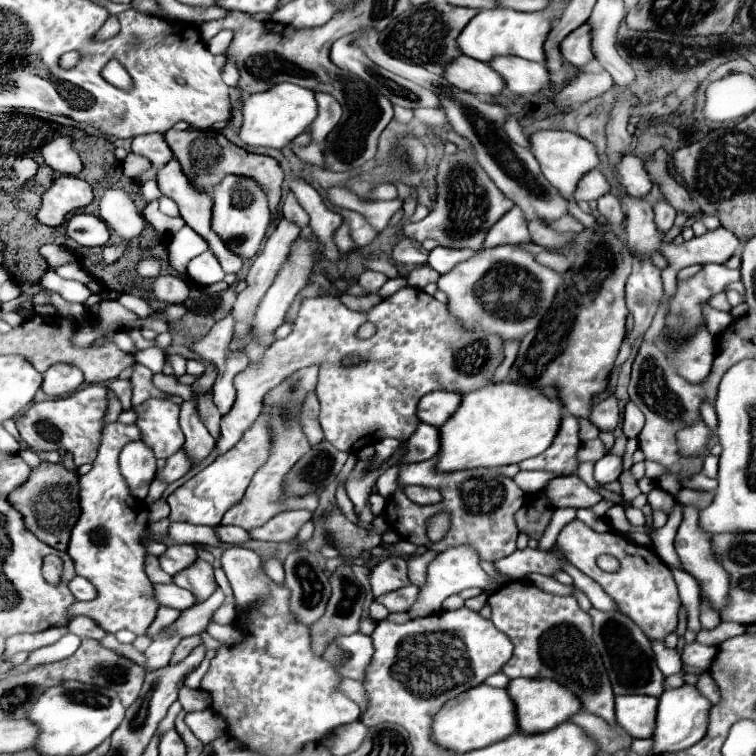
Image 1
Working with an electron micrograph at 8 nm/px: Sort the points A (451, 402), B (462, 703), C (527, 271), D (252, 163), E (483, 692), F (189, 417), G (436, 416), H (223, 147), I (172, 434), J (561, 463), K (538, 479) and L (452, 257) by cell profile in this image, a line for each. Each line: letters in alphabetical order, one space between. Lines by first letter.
A G
B E
C
D H
F
I
J
K
L

